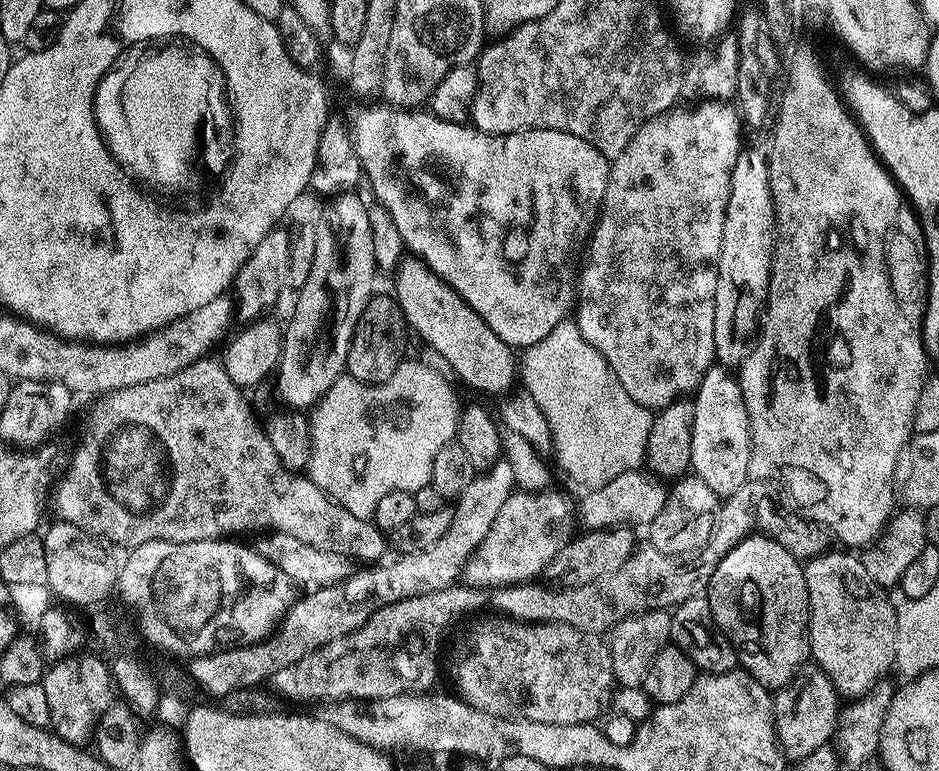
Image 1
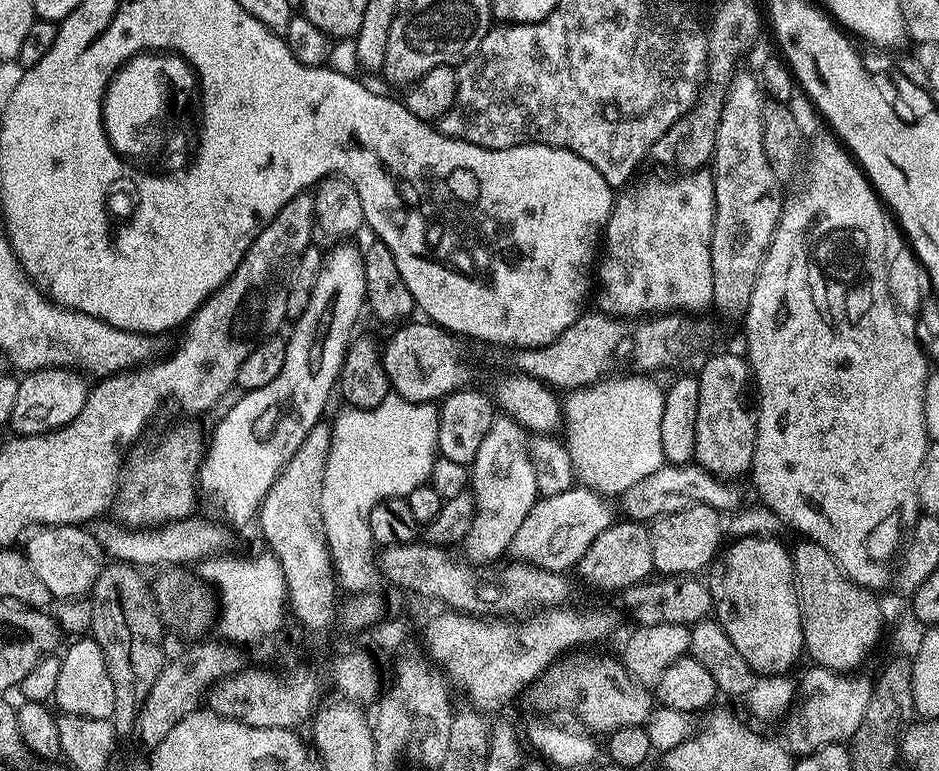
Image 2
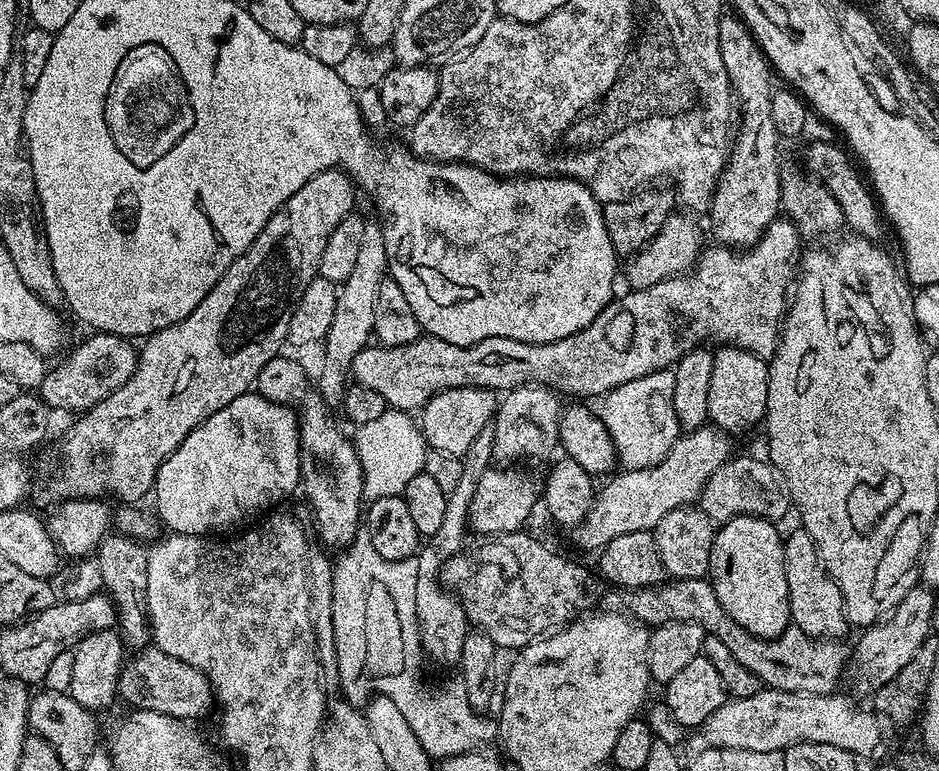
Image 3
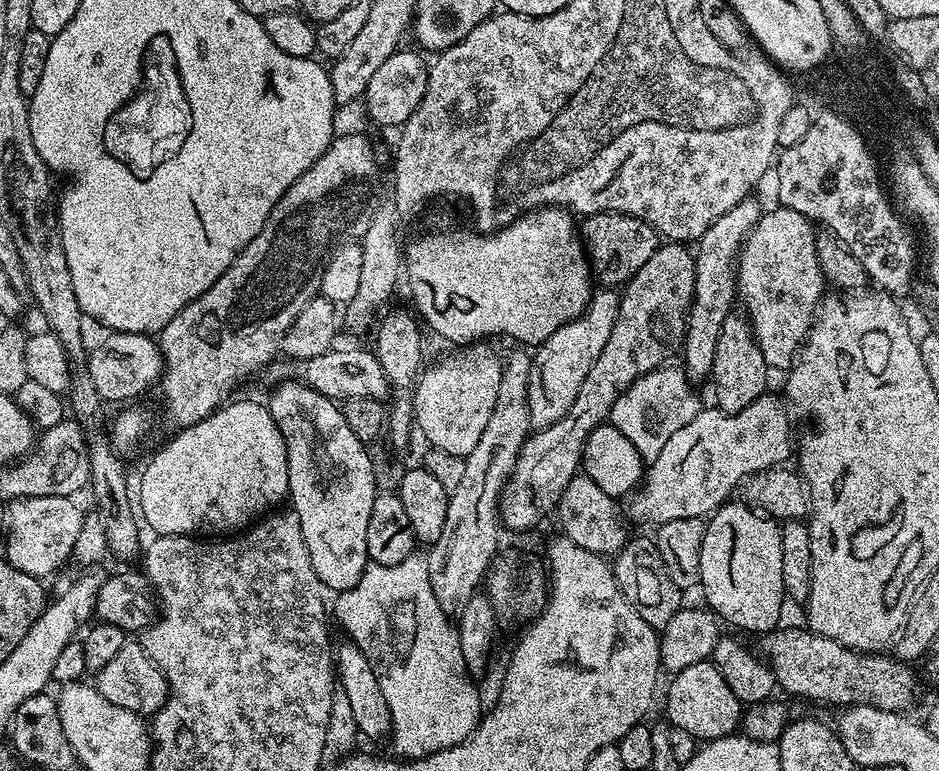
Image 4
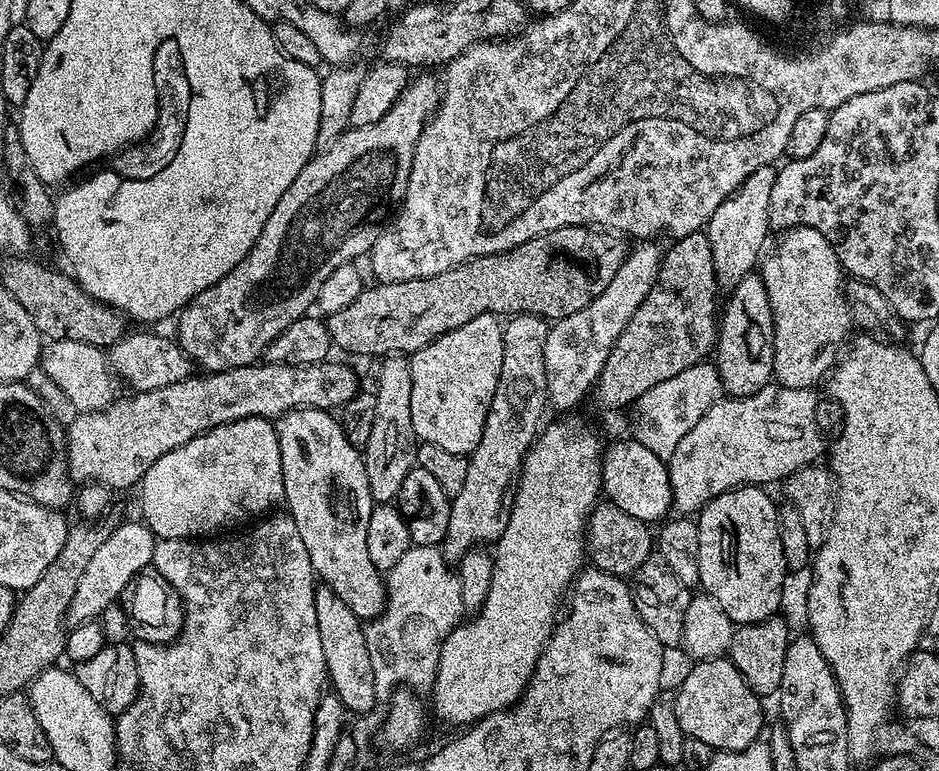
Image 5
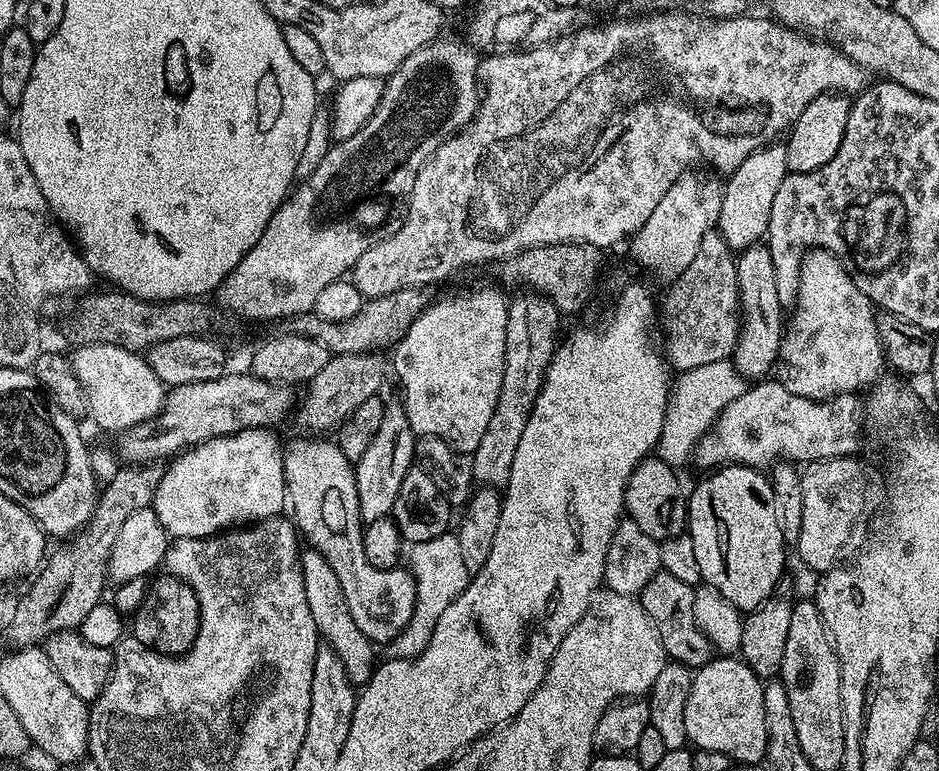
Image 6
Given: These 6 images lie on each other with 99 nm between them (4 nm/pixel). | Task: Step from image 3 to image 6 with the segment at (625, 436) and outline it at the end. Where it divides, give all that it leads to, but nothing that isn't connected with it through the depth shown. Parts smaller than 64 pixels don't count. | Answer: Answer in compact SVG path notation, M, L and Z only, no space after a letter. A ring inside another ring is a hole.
M731 359L710 362L706 366L694 366L694 370L679 373L670 388L662 434L655 446L658 459L674 469L679 469L680 464L686 463L687 460L691 461L697 442L720 419L722 410L726 410L745 390L746 381L743 376L738 374Z

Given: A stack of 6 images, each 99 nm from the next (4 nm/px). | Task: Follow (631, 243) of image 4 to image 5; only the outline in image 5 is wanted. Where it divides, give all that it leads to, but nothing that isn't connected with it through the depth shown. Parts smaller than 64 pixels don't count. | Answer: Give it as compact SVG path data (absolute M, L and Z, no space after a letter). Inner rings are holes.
M579 224L578 226L559 228L553 232L535 236L526 242L522 242L516 248L510 249L509 252L496 252L493 256L475 257L467 260L464 264L459 264L450 270L446 270L442 274L434 274L428 280L407 280L406 282L390 282L389 284L376 282L373 283L373 288L372 285L365 287L364 292L358 294L358 298L354 298L354 302L350 302L350 306L333 312L327 317L328 333L332 335L333 345L337 349L341 348L344 352L353 352L356 356L378 356L377 358L385 358L391 357L393 354L411 354L417 352L419 348L426 346L432 340L437 340L442 334L449 332L451 328L462 326L466 322L470 322L470 318L474 318L483 312L490 312L501 318L531 314L534 316L543 316L545 320L555 322L566 318L570 314L578 314L578 310L582 310L582 306L586 306L591 300L598 298L598 294L602 294L602 290L606 290L606 286L610 286L614 274L618 274L618 268L622 266L630 251L630 244L627 244L627 242L629 243L623 235L611 230L601 230L595 226Z

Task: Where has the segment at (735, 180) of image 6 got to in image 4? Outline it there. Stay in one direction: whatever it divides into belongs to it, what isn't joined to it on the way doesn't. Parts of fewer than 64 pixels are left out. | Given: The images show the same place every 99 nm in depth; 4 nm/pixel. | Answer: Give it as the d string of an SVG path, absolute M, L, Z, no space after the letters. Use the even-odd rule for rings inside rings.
M756 198L738 202L734 210L726 210L706 234L702 234L695 249L696 286L692 295L692 306L688 309L688 322L684 334L682 367L689 380L699 382L700 379L711 377L714 366L714 350L718 350L718 334L722 334L722 322L733 311L732 303L738 300L736 287L736 270L740 252L748 241L748 235L756 229L756 223L762 215L762 207Z

